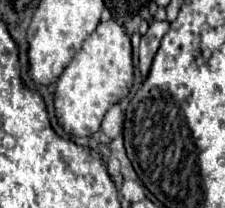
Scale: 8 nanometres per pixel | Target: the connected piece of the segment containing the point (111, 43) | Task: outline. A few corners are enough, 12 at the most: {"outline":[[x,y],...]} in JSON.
{"outline":[[100,22],[56,82],[64,132],[92,136],[134,80],[130,36]]}

